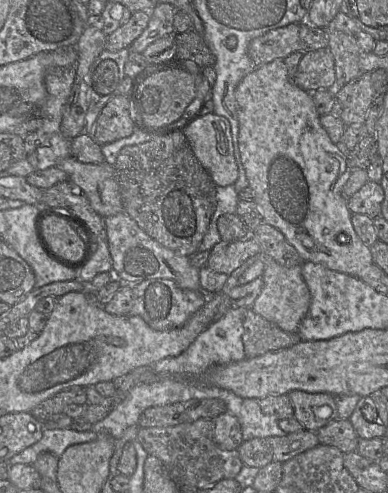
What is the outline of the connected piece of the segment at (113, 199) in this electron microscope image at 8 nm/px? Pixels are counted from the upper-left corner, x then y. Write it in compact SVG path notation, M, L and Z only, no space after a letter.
M73 156L61 160L57 166L67 173L68 180L88 199L98 215L105 218L124 211L118 175L114 166L106 162L99 164L82 163Z

